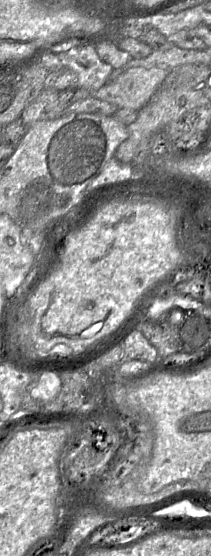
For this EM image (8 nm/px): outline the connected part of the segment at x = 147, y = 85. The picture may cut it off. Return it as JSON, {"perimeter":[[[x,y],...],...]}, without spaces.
{"perimeter":[[[158,67],[132,68],[114,82],[107,82],[94,96],[118,108],[139,111],[150,101],[167,75],[167,70]]]}

